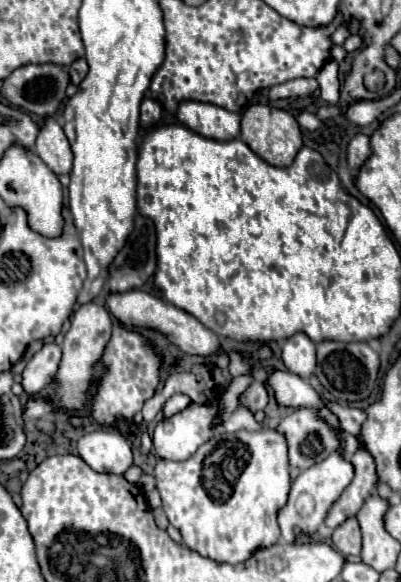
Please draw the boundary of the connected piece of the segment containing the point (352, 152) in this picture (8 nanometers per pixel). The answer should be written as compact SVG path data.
M357 134L351 142L349 142L349 148L347 148L347 160L349 160L349 166L359 170L365 160L371 156L371 146L369 146L369 138L363 136L363 134Z

